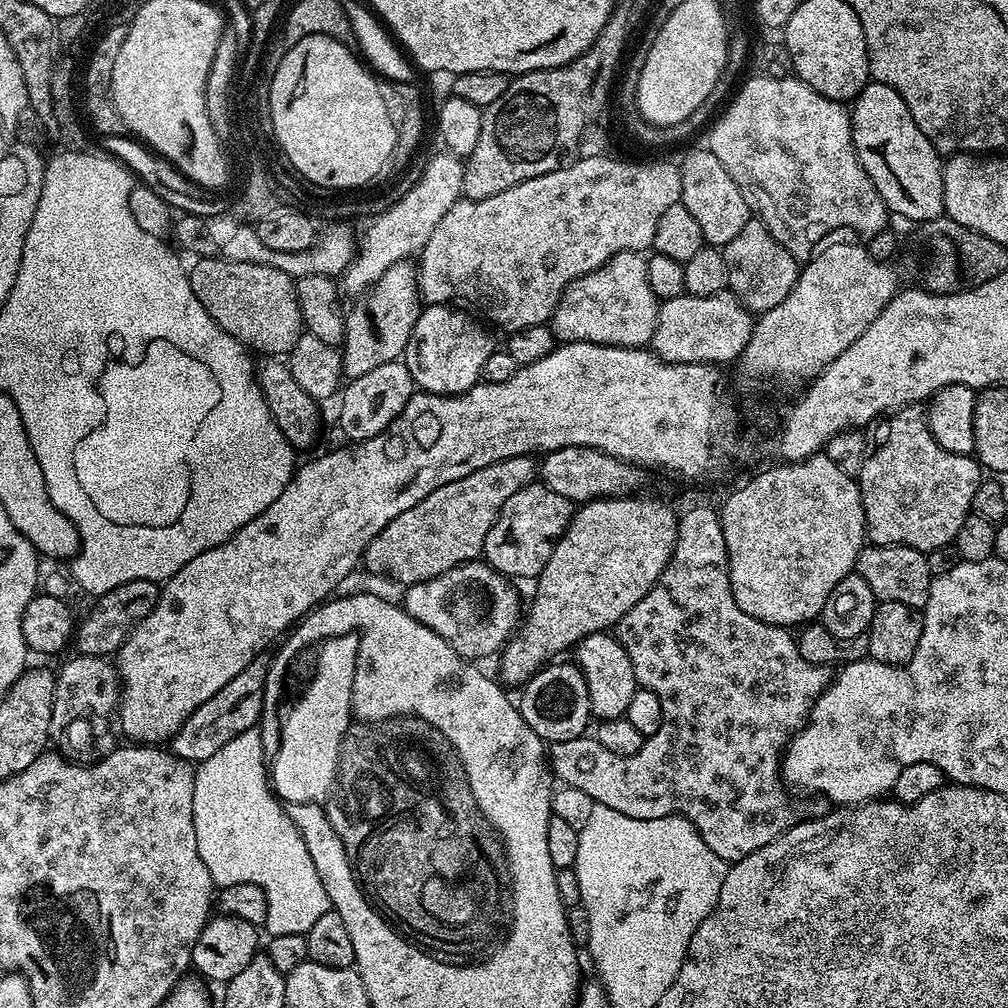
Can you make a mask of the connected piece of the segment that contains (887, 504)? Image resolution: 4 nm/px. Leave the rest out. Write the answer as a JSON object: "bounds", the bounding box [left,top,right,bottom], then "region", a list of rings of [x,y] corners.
{"bounds":[858,403,982,554],"region":[[[923,403],[897,408],[889,420],[892,421],[888,424],[884,441],[865,455],[858,477],[867,539],[873,544],[901,544],[925,554],[949,547],[955,541],[958,530],[962,530],[962,522],[966,522],[972,512],[974,494],[982,479],[981,465],[972,456],[942,450],[942,446],[934,442]]]}

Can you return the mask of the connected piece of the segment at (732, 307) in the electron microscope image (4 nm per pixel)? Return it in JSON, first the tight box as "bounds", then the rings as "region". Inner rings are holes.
{"bounds":[651,291,754,366],"region":[[[731,291],[717,296],[689,296],[663,301],[658,326],[652,335],[651,351],[668,364],[715,364],[724,366],[727,360],[739,361],[754,325],[753,313],[744,307]]]}

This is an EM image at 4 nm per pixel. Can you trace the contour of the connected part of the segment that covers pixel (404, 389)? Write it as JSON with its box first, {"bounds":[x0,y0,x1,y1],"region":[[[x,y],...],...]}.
{"bounds":[340,360,414,442],"region":[[[391,360],[382,366],[362,374],[356,380],[348,380],[340,400],[340,428],[349,436],[349,441],[359,442],[380,436],[412,397],[414,383],[404,362]]]}

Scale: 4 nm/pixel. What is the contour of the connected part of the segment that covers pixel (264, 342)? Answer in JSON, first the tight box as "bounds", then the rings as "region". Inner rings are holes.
{"bounds":[188,258,304,358],"region":[[[200,258],[195,263],[188,272],[190,290],[194,290],[194,298],[202,302],[202,310],[206,310],[226,334],[253,353],[277,358],[291,353],[304,332],[293,277],[274,266],[254,262]]]}

